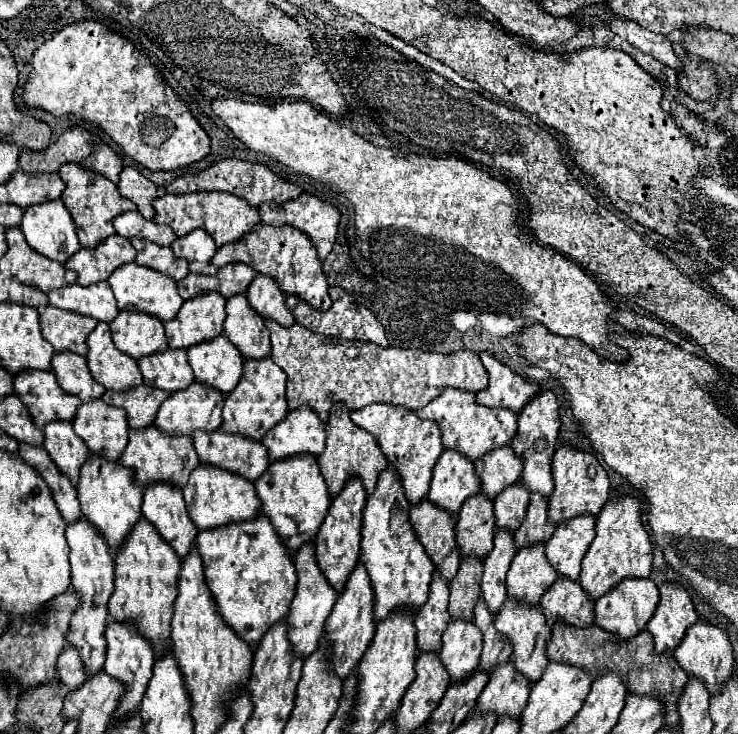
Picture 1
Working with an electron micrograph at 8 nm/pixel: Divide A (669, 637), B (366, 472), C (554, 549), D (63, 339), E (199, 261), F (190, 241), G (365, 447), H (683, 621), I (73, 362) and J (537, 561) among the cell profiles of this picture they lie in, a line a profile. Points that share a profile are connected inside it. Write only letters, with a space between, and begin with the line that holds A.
A H
B G
C
D
E F
I
J

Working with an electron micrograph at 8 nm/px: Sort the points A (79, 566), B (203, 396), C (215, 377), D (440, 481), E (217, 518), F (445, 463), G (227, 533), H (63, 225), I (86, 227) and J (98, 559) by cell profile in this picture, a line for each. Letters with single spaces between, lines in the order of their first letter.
A J
B
C
D F
E
G
H
I

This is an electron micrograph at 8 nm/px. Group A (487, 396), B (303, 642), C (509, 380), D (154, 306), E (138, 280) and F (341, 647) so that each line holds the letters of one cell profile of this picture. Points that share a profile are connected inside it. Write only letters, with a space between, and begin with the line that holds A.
A C
B
D E
F

